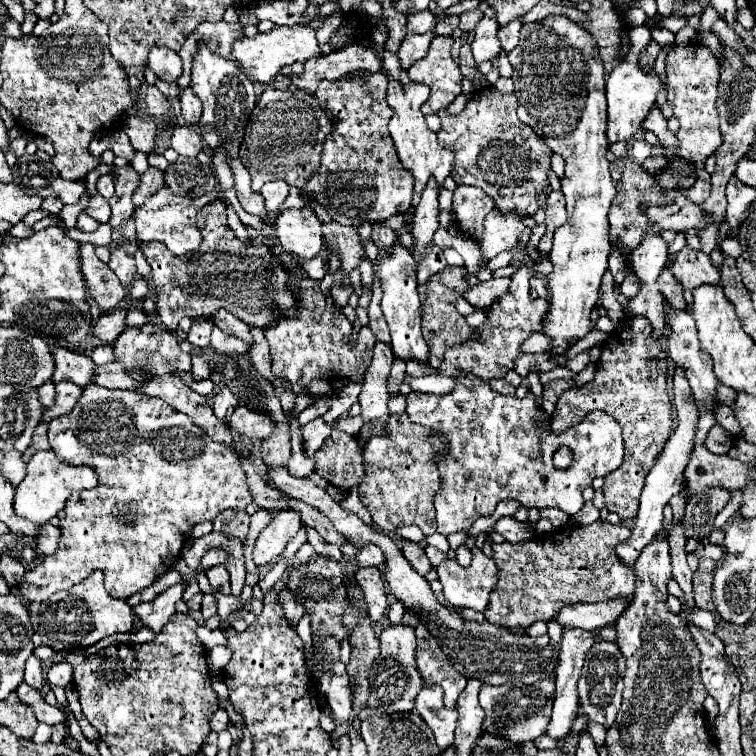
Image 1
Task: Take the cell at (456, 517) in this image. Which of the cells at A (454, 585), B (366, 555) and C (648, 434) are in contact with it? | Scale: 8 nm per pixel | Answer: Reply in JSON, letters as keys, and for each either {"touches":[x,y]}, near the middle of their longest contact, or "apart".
{"A":"apart","B":"apart","C":{"touches":[621,435]}}

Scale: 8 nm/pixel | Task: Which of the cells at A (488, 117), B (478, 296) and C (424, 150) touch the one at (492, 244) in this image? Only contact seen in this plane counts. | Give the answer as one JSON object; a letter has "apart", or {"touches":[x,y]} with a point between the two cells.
{"A":{"touches":[509,212]},"B":"apart","C":"apart"}

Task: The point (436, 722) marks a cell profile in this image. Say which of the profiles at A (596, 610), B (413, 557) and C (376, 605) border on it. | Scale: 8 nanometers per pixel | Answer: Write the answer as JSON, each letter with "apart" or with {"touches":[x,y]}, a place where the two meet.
{"A":"apart","B":"apart","C":"apart"}

